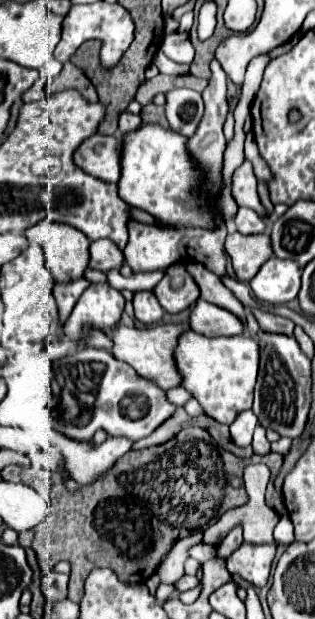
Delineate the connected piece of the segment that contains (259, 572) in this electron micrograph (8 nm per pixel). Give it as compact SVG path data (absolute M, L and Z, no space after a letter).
M278 541L272 543L262 543L262 545L252 545L252 543L242 543L228 559L226 559L226 569L232 577L240 577L254 587L264 587L270 577L270 567L276 555Z

